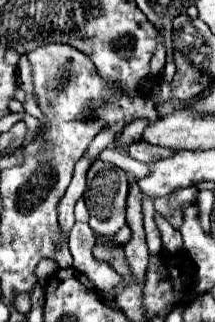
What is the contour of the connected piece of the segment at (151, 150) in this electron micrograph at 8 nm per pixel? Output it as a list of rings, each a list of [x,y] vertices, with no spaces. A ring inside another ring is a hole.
[[[135,141],[135,143],[127,149],[127,153],[129,153],[133,159],[141,161],[141,163],[149,163],[149,161],[153,161],[153,159],[161,159],[161,157],[173,155],[175,151],[169,149],[169,147],[157,147],[157,145],[149,145],[149,143]]]

